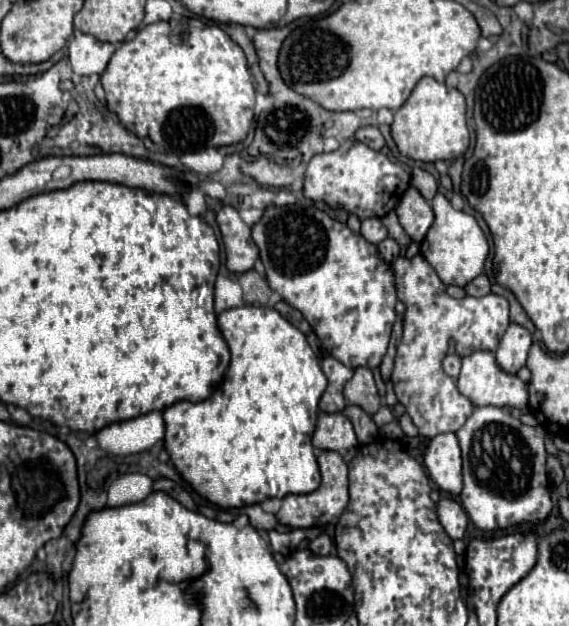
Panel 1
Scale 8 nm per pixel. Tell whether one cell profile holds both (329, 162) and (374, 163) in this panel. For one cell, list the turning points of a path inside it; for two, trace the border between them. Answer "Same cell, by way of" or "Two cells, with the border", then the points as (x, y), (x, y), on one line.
Same cell, by way of (351, 166)

